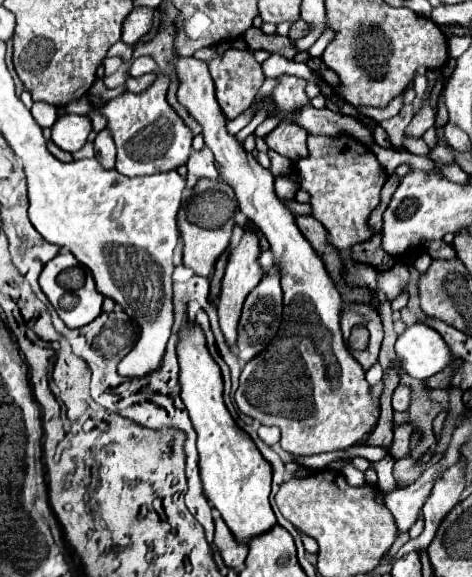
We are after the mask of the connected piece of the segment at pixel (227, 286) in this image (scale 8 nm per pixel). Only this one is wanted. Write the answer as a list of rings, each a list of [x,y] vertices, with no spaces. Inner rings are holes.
[[[243,232],[241,242],[231,250],[231,256],[229,256],[229,264],[227,264],[223,282],[221,282],[221,296],[219,296],[219,304],[217,304],[217,310],[219,310],[219,326],[221,326],[221,332],[223,332],[225,342],[229,344],[229,348],[233,348],[235,342],[237,342],[237,326],[239,326],[243,302],[245,302],[247,294],[261,280],[261,270],[259,270],[259,262],[257,262],[259,252],[261,252],[261,248],[259,248],[257,232]]]

